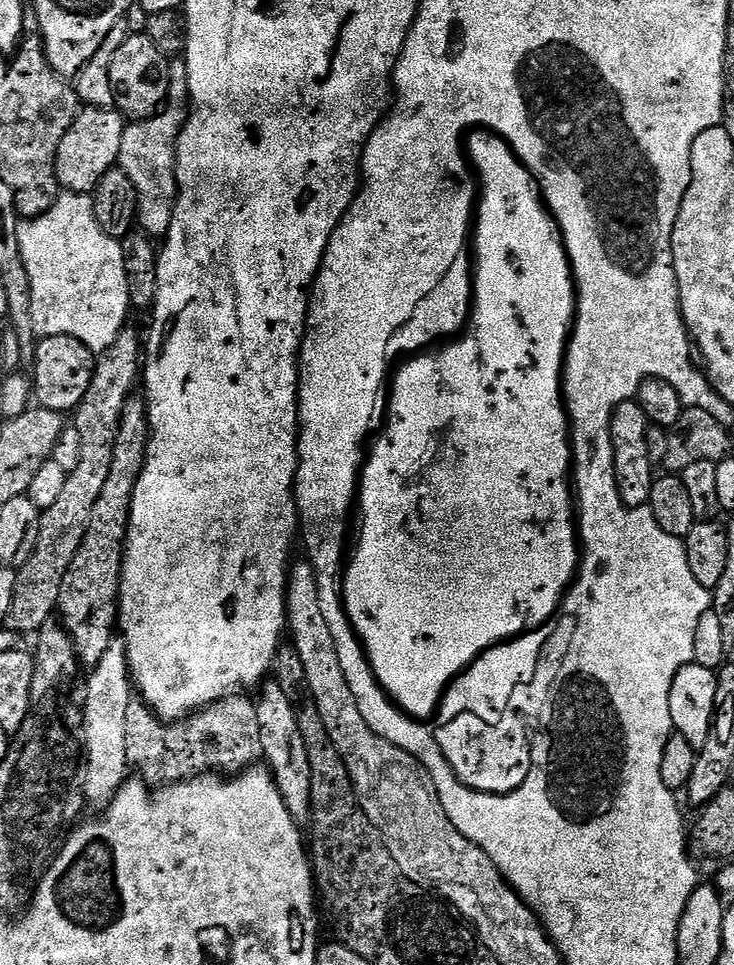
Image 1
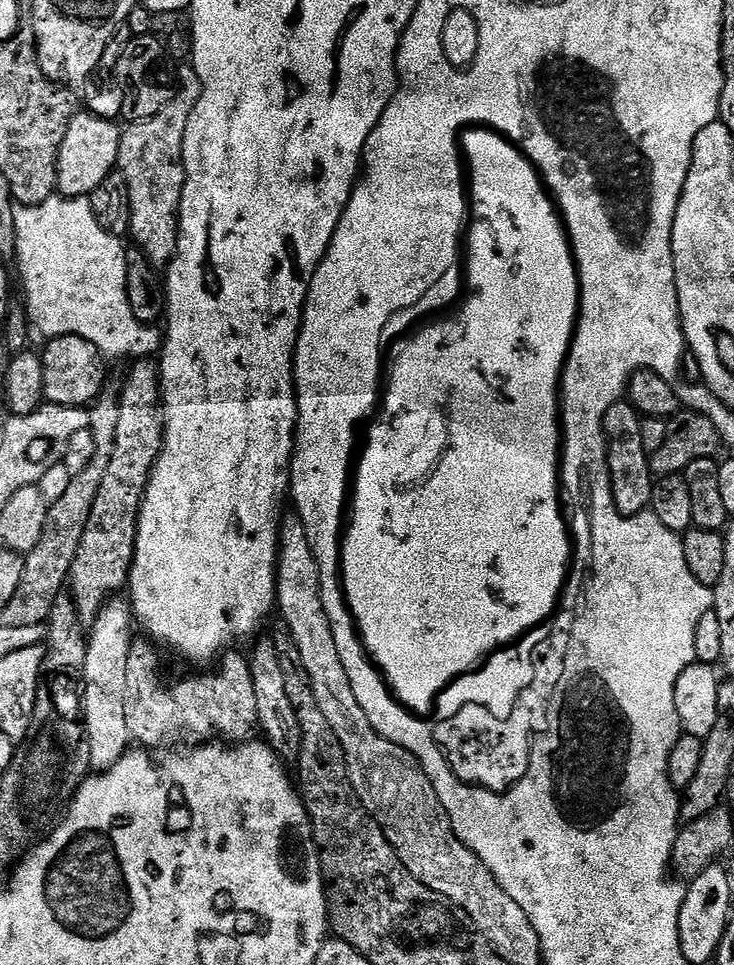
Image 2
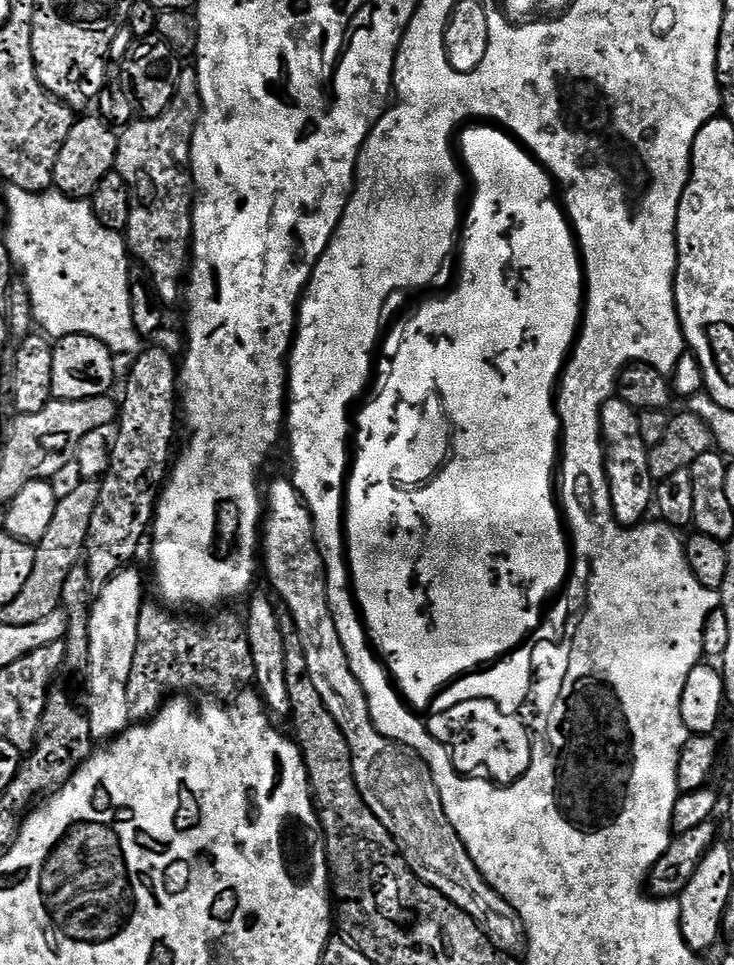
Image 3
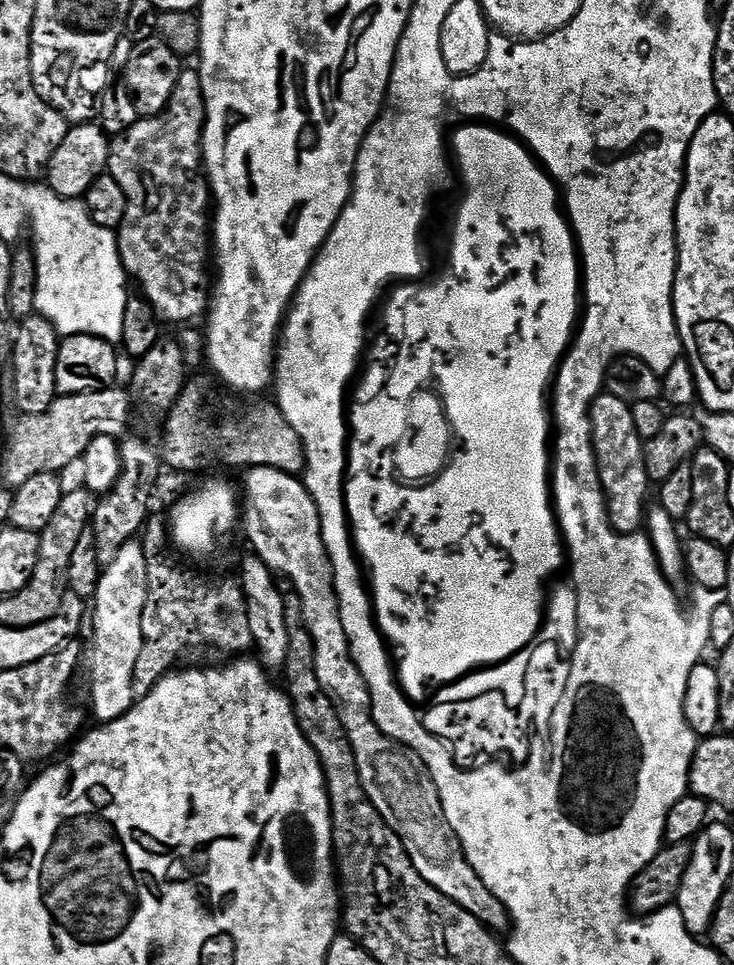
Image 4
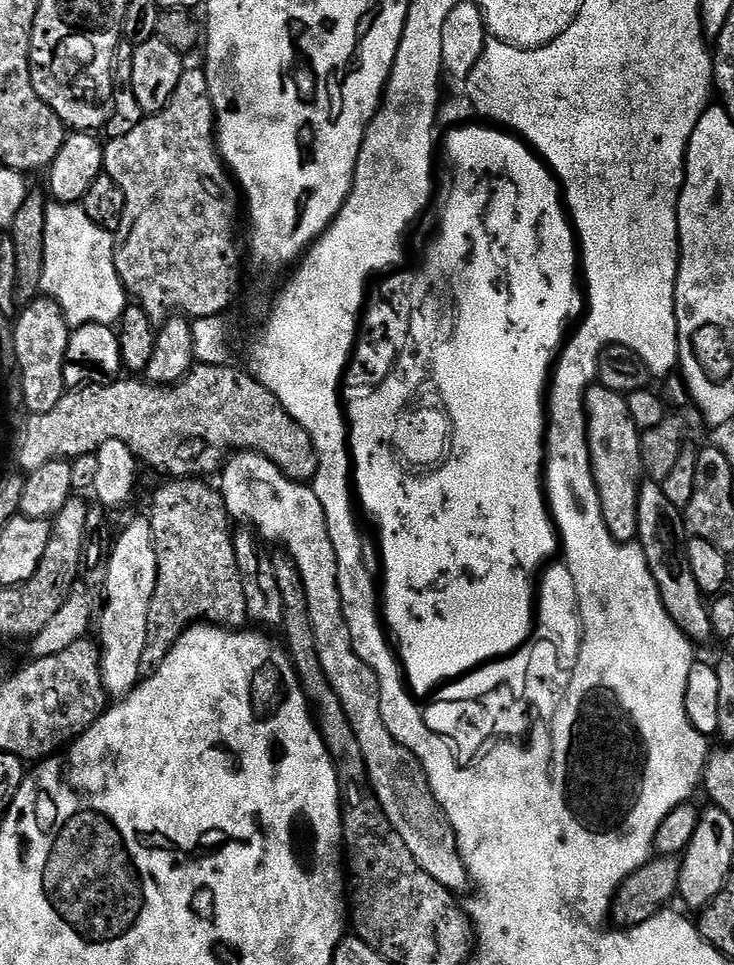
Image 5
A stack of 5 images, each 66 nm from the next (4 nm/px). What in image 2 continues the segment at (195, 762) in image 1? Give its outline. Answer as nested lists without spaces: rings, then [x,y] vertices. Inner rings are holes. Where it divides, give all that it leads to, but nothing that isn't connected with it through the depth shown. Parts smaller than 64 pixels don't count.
[[[140,638],[133,639],[132,645],[130,646],[130,658],[126,658],[126,730],[128,731],[129,737],[133,741],[136,740],[137,745],[143,746],[145,749],[153,750],[152,748],[160,748],[164,743],[167,742],[168,739],[171,738],[175,732],[193,732],[196,736],[201,736],[199,739],[204,742],[211,741],[213,738],[219,738],[224,742],[244,742],[249,739],[248,736],[253,731],[254,733],[257,731],[258,725],[258,709],[257,709],[257,699],[254,698],[254,678],[251,677],[251,666],[249,664],[249,657],[247,655],[242,654],[240,652],[232,652],[236,650],[228,650],[223,653],[222,659],[224,661],[220,664],[220,669],[217,672],[212,672],[209,676],[192,676],[189,680],[184,680],[181,684],[176,684],[173,688],[167,688],[166,685],[160,681],[160,652],[161,649],[157,647],[155,643],[151,639],[143,638],[144,640],[140,640]]]

